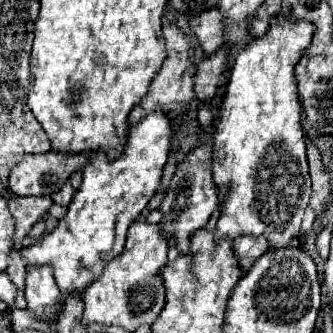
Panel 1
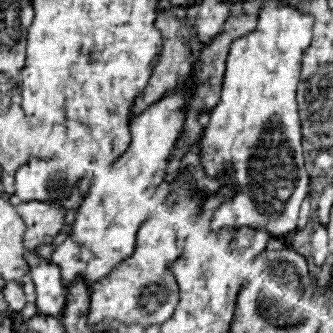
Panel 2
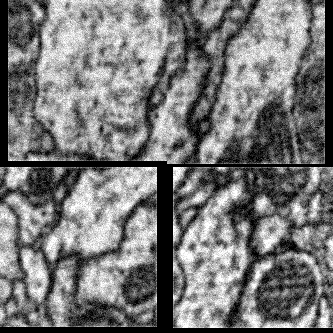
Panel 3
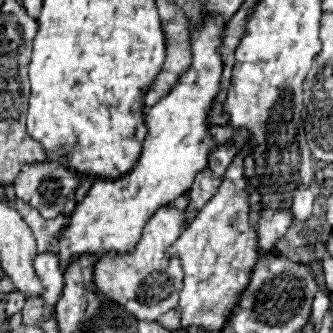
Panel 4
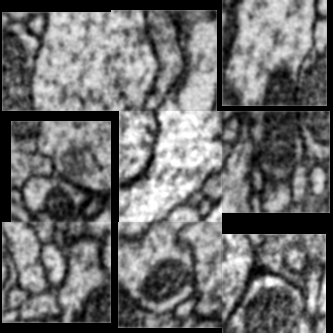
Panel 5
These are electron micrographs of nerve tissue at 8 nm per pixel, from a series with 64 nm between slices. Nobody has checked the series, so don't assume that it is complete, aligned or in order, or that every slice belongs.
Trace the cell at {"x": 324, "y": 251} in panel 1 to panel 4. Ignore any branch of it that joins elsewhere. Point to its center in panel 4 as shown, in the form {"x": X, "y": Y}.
{"x": 331, "y": 267}

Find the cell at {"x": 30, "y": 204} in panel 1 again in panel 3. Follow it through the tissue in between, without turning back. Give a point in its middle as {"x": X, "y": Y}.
{"x": 32, "y": 217}

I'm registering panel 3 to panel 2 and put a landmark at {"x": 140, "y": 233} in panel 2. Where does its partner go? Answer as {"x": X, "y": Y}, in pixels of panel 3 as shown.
{"x": 124, "y": 223}

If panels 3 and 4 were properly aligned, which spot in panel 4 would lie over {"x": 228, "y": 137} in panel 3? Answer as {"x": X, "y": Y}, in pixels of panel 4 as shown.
{"x": 236, "y": 140}

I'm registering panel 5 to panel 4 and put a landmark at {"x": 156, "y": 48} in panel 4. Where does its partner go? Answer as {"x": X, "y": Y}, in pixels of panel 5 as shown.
{"x": 150, "y": 58}

